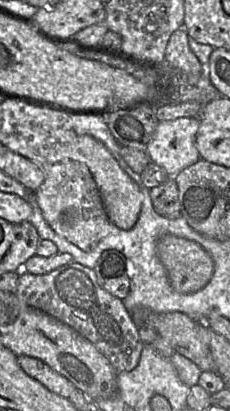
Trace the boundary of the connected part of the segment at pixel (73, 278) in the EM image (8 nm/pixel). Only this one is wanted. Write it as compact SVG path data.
M75 261L47 274L19 271L16 296L73 328L107 357L117 373L129 372L139 363L144 343L123 300L111 295L97 281L94 269Z

